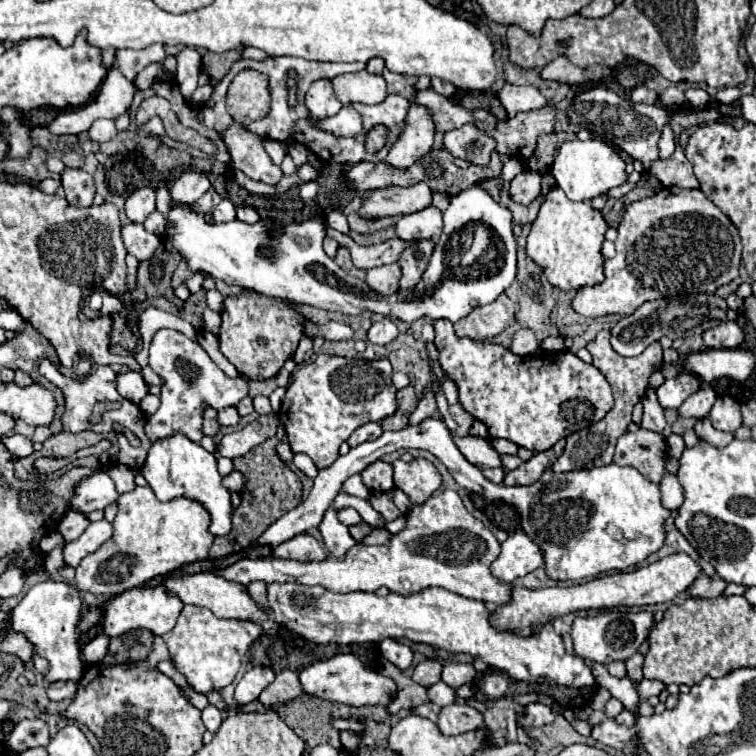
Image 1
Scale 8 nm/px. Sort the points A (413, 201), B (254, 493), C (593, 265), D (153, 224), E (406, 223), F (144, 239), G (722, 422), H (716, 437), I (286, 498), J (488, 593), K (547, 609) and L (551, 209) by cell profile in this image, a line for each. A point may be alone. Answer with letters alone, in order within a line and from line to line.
A
B I
C L
D
E
F
G
H
J
K

